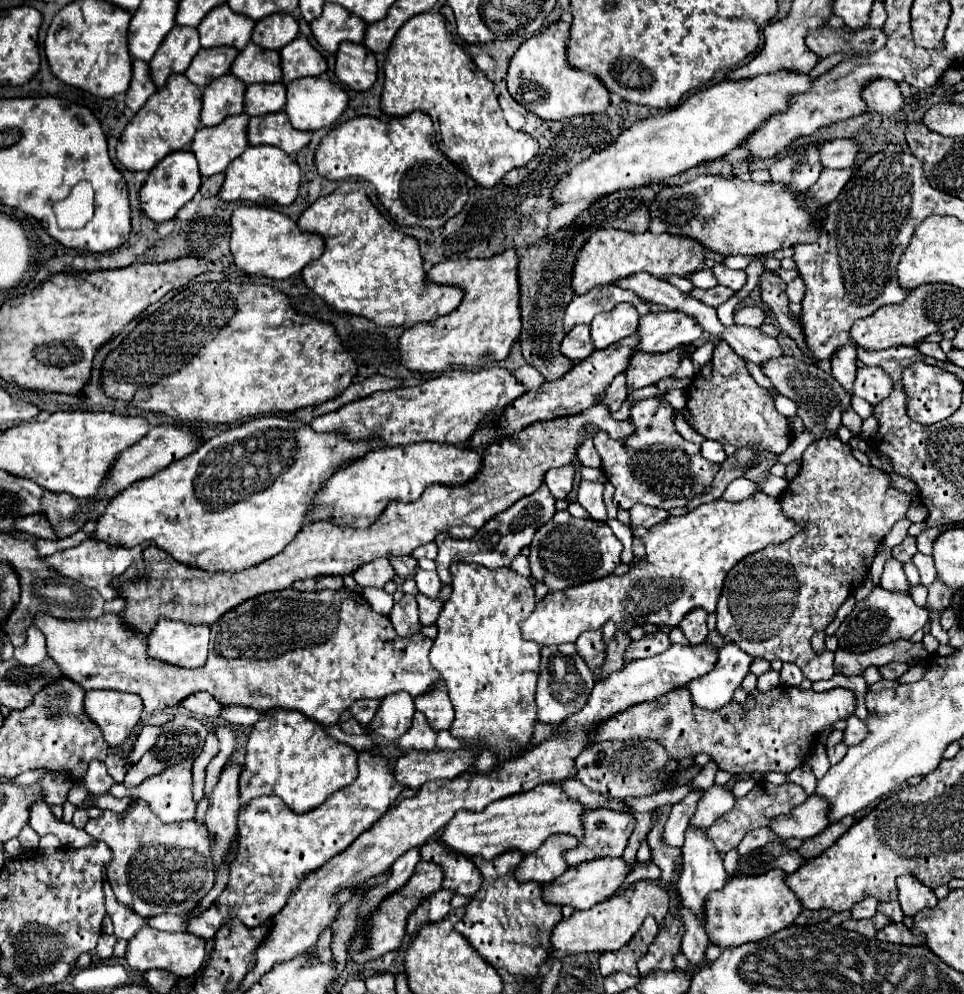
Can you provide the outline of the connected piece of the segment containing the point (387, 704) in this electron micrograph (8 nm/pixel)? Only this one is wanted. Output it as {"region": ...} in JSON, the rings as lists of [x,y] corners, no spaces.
{"region":[[[397,692],[383,698],[381,708],[369,726],[377,736],[397,740],[411,726],[413,714],[415,714],[413,698],[407,696],[407,692]]]}

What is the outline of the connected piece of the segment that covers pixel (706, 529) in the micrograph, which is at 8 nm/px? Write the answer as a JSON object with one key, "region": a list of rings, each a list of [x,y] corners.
{"region":[[[763,492],[753,494],[741,502],[727,502],[723,498],[701,504],[699,508],[687,512],[685,516],[669,516],[661,524],[645,530],[637,528],[635,536],[643,540],[647,548],[647,556],[643,560],[635,560],[625,576],[607,576],[601,580],[579,584],[577,588],[567,588],[559,592],[549,592],[541,602],[537,602],[535,610],[527,620],[521,622],[521,634],[525,640],[533,640],[539,646],[553,646],[563,642],[575,642],[577,636],[585,630],[599,630],[607,620],[613,620],[617,628],[629,630],[633,626],[643,624],[667,624],[677,626],[679,620],[693,608],[703,608],[707,612],[715,612],[717,600],[721,596],[723,578],[727,572],[745,556],[763,550],[769,544],[779,544],[799,534],[805,524],[799,524],[783,514],[779,498],[767,496]]]}

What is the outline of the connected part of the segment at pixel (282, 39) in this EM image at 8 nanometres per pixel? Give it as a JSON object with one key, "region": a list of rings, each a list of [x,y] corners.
{"region":[[[271,14],[263,20],[259,20],[253,28],[253,42],[261,48],[269,50],[281,50],[285,44],[295,40],[299,34],[299,24],[291,14]]]}

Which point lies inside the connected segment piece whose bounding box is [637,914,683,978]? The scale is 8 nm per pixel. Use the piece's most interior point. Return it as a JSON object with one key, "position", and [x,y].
{"position":[660,955]}

